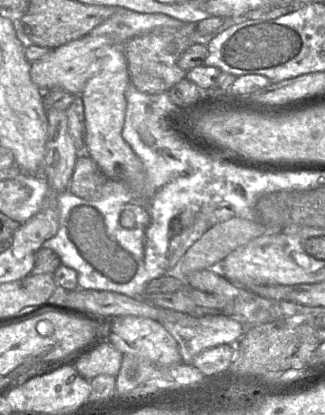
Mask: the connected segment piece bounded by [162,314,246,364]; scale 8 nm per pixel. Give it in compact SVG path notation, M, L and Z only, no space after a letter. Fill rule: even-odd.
M225 314L200 316L195 326L182 326L176 322L164 322L162 325L176 341L182 362L185 364L191 364L197 355L207 349L235 343L245 333L246 328Z

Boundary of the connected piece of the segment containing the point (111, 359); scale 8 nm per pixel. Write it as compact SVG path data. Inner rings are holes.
M110 342L101 344L82 357L75 369L84 378L91 380L102 374L116 376L122 363L122 353Z

